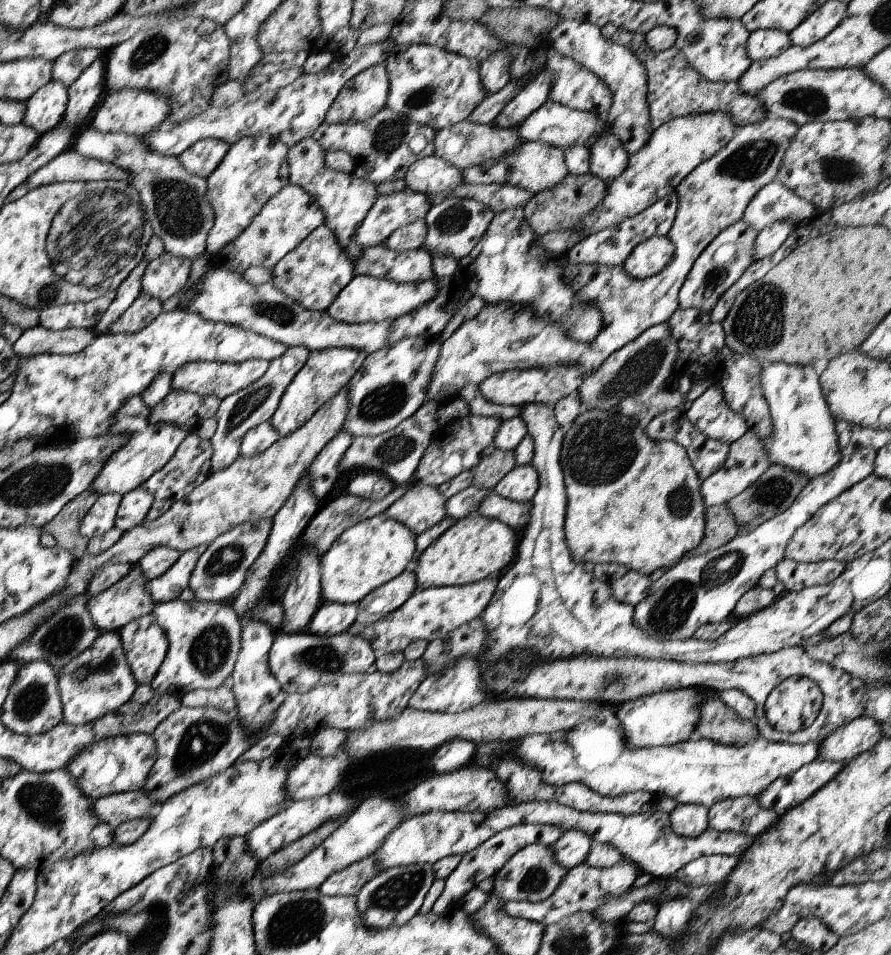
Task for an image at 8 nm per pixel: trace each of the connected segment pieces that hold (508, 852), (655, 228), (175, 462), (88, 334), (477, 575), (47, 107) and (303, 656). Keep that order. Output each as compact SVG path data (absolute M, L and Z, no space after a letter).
M520 824L500 830L498 834L494 834L492 838L486 840L484 844L480 844L475 850L462 855L460 865L445 880L444 890L434 902L431 912L442 915L449 907L454 908L456 903L472 889L476 889L482 880L493 878L518 850L533 843L552 847L552 844L564 833L565 831L560 826L552 826L552 824Z
M673 191L655 204L652 204L649 208L646 208L643 212L640 212L637 216L628 218L617 226L591 234L588 238L578 242L574 248L568 250L566 256L569 259L569 263L586 264L586 266L608 266L608 268L623 266L632 250L638 244L645 242L648 238L652 238L655 235L666 237L666 234L672 228L672 224L674 224L678 202L678 194Z
M191 430L184 442L178 446L178 450L172 459L155 474L152 474L146 482L141 485L147 492L152 494L154 502L152 508L146 516L147 520L156 520L168 511L178 500L188 496L196 486L199 486L206 478L211 475L211 457L212 444L211 440L202 440L196 430Z
M39 325L24 331L18 343L13 345L13 350L19 361L42 353L70 355L89 346L96 335L92 329L70 328L52 331Z
M472 512L458 520L433 544L430 544L418 561L412 563L417 590L431 587L466 585L479 582L491 575L506 572L517 556L518 531L500 520L486 518Z
M51 81L26 101L23 124L34 128L39 136L50 132L64 119L68 100L68 87Z
M356 629L342 632L335 636L319 636L306 632L292 632L285 634L283 631L276 633L276 638L272 644L268 666L272 676L278 680L278 684L282 686L283 693L306 693L313 690L316 686L328 684L332 680L336 680L340 674L353 674L367 672L373 669L377 656L366 638L359 636Z

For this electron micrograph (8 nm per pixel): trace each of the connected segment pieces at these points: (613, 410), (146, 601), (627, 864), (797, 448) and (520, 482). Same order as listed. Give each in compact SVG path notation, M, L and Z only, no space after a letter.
M667 321L642 332L636 340L608 356L594 374L583 380L578 396L588 410L565 428L560 450L568 498L564 531L568 550L576 562L617 563L649 576L658 568L670 569L674 562L685 559L704 538L706 508L701 496L702 481L687 451L674 440L650 440L643 428L656 414L672 408L683 409L688 401L700 398L717 381L713 375L708 380L693 382L686 394L676 389L664 390L668 380L674 377L678 353L678 342L672 338Z
M136 563L132 565L132 570L130 570L120 582L116 582L114 586L108 588L108 590L102 592L100 595L88 595L86 610L88 610L90 618L92 618L92 624L94 624L100 632L119 632L132 620L150 615L156 603L152 600L150 592L146 590L146 582L147 579L144 577L144 574L142 574L138 563Z
M622 860L620 864L614 864L612 868L594 868L588 864L580 864L575 868L568 869L564 880L560 880L558 888L552 892L550 898L540 902L529 901L503 901L502 910L512 916L525 921L535 921L542 924L544 927L550 924L556 924L560 920L564 920L566 916L585 911L594 912L596 908L600 910L600 904L604 904L606 900L610 902L610 898L614 896L622 896L627 891L630 891L635 880L642 874L639 866L633 861Z
M784 362L764 365L758 378L774 422L774 434L764 440L770 462L798 470L809 479L830 472L842 458L838 450L835 420L830 414L819 378L812 365Z
M515 466L493 489L495 494L514 502L530 502L538 488L537 473L534 466Z

